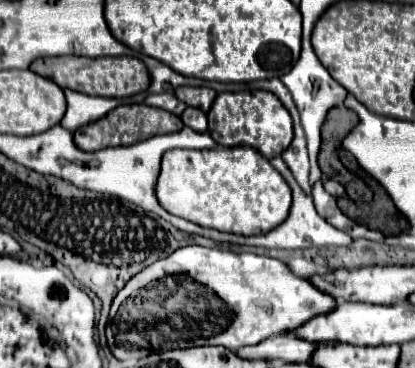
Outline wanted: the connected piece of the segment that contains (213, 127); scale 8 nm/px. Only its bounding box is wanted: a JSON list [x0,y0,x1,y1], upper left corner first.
[208,91,294,159]

